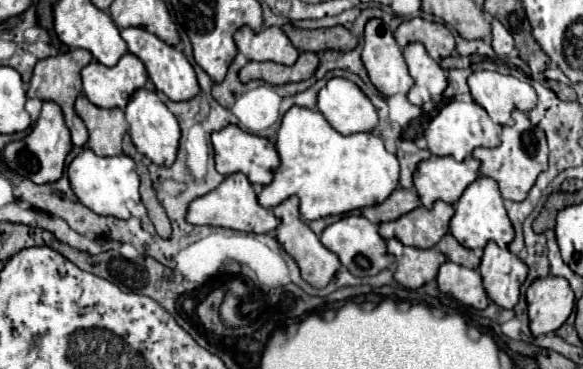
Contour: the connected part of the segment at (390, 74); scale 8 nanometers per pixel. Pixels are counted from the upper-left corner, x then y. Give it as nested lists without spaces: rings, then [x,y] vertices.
[[[375,18],[367,22],[361,60],[373,86],[383,96],[389,98],[395,94],[407,94],[413,86],[413,78],[407,70],[401,48],[383,20]]]

